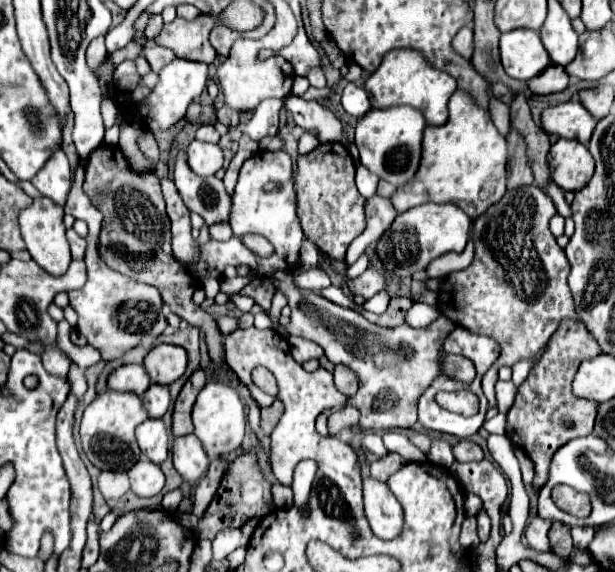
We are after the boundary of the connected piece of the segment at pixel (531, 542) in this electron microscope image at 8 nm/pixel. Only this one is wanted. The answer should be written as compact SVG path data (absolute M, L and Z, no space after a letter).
M534 516L532 522L526 526L526 532L524 532L524 536L528 540L528 546L532 550L538 550L538 552L550 552L548 530L550 530L550 522L538 520L538 516Z

